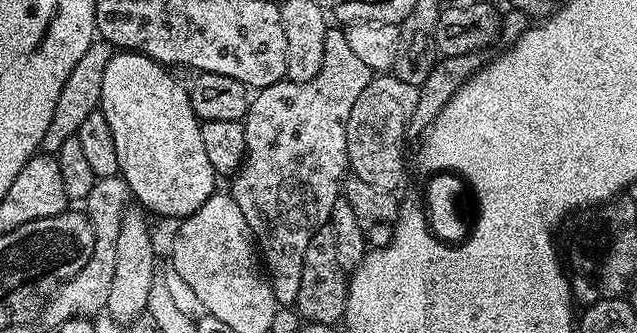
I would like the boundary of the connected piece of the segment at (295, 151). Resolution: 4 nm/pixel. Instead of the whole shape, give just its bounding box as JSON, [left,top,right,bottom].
[231,26,370,307]

